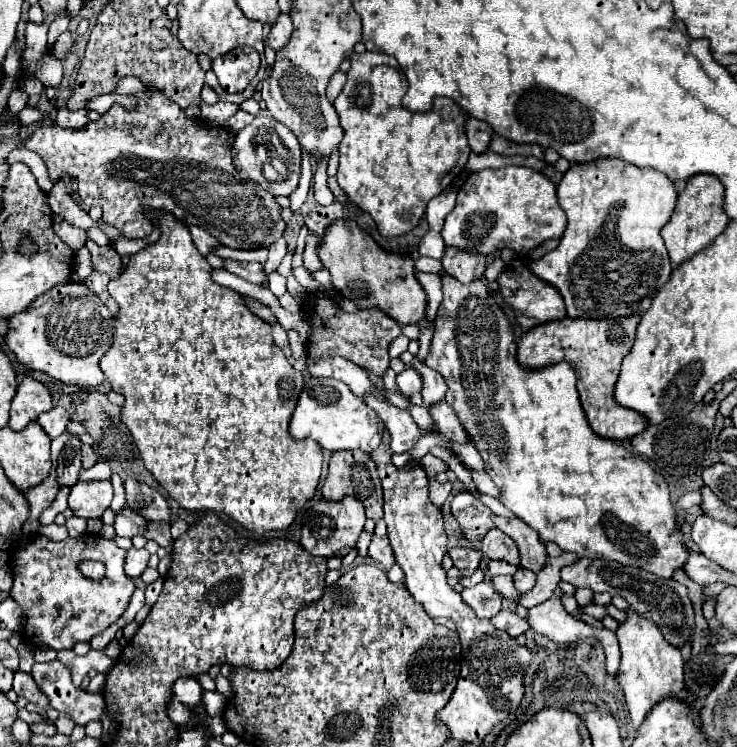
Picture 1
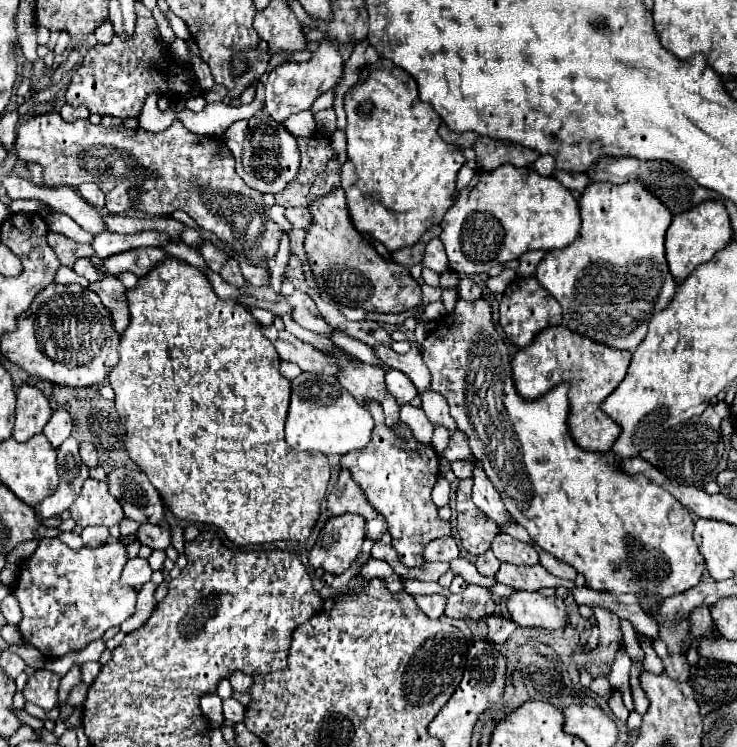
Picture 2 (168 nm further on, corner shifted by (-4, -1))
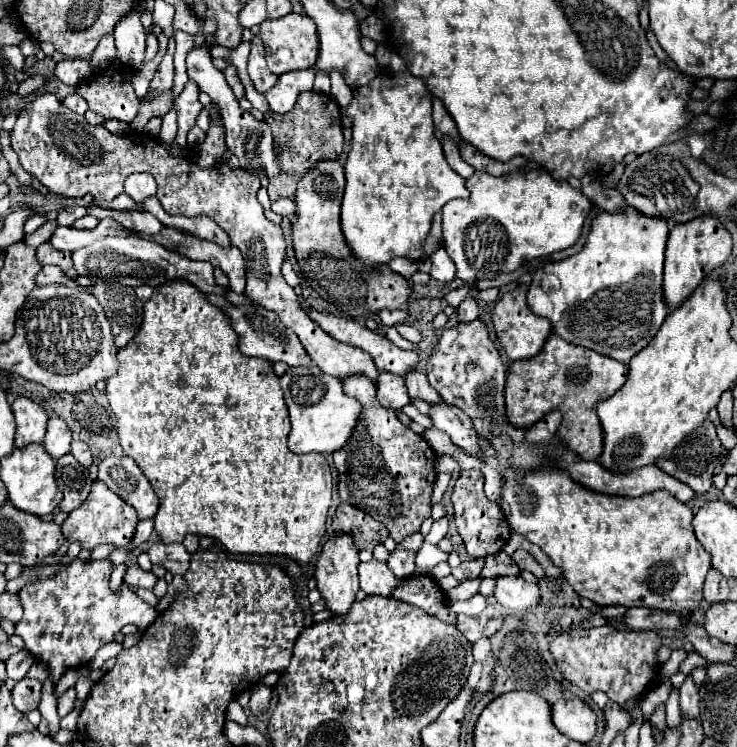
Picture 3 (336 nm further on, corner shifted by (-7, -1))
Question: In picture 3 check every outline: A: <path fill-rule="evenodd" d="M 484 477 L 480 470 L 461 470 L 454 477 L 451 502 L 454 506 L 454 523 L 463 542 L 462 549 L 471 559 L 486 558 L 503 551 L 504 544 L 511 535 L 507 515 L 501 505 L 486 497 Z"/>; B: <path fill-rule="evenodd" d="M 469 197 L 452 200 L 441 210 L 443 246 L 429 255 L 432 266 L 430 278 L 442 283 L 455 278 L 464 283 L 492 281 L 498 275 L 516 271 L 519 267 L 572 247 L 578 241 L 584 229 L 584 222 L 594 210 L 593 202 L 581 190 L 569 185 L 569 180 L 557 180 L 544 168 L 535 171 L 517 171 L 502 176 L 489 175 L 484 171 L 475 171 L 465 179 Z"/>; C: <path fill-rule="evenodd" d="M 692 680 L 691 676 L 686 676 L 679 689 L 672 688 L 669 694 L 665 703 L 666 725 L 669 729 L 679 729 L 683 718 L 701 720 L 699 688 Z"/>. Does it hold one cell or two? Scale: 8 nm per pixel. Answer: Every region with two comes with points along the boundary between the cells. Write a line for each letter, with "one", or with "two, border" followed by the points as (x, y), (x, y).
A: one
B: two, border (442, 247), (454, 264), (456, 277)
C: two, border (679, 689), (678, 706), (682, 718)

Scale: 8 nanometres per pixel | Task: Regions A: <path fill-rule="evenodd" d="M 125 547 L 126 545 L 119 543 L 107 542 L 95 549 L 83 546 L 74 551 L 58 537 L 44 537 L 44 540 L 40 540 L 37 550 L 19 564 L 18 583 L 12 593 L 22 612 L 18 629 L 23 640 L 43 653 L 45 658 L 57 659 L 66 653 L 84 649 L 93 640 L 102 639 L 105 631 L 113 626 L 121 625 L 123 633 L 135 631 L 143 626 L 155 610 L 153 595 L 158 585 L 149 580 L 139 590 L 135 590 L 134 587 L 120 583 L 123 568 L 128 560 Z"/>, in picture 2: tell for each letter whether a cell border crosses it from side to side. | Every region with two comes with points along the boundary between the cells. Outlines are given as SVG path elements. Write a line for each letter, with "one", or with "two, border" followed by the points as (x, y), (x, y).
A: two, border (138, 590), (134, 610), (120, 624)

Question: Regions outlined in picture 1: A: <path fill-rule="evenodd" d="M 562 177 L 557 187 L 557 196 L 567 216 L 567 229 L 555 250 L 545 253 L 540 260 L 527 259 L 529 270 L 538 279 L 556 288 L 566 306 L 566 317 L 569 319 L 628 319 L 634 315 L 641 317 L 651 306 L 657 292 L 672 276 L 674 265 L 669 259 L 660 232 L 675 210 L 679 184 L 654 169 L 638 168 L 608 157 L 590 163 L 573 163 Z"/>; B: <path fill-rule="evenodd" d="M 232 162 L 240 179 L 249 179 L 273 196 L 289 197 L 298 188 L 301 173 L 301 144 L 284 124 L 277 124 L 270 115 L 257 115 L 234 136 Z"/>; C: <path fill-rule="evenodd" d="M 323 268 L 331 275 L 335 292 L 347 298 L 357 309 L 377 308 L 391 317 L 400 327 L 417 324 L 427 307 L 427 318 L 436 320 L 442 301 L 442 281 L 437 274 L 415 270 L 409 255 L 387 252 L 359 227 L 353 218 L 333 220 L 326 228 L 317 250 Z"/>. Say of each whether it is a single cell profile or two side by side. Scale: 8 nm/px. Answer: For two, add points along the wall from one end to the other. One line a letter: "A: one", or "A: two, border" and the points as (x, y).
A: one
B: one
C: two, border (416, 271), (416, 280), (425, 294), (426, 306)

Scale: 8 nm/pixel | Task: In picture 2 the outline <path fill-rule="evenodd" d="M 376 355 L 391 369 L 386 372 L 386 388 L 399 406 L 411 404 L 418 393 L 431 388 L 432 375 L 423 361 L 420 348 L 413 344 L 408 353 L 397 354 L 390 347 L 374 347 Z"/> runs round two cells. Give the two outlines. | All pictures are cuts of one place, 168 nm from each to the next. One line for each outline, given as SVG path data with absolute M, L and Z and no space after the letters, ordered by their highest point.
M413 344L410 351L402 355L397 354L392 348L384 346L374 347L374 351L383 364L405 373L415 385L418 393L423 393L426 389L431 388L432 375L424 363L417 345Z
M396 369L387 371L384 380L386 380L387 391L389 391L390 395L393 395L399 406L411 404L411 400L418 394L409 377Z

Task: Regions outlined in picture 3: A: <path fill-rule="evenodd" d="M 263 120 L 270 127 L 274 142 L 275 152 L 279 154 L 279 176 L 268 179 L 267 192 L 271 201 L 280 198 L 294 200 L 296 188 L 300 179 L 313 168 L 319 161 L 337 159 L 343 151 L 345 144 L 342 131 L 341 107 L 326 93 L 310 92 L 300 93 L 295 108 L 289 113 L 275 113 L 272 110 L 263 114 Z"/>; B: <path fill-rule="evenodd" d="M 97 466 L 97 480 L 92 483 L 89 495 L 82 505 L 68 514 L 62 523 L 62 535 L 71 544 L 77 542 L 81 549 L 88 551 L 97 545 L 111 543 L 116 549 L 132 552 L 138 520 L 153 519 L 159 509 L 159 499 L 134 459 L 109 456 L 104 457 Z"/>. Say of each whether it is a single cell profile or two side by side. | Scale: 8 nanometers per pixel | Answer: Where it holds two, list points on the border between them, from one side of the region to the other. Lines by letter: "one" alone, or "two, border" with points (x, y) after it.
A: one
B: two, border (97, 480), (101, 480), (127, 502), (136, 511), (136, 516), (139, 519)

